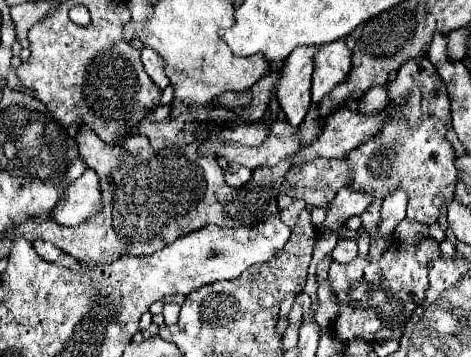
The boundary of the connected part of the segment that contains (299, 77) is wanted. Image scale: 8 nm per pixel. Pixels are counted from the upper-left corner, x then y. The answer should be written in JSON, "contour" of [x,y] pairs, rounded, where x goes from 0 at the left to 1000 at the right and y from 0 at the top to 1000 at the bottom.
{"contour":[[[633,129],[620,140],[607,168],[594,224],[586,241],[586,263],[594,297],[620,353],[637,353],[654,303],[658,303],[658,241],[662,241],[662,196],[667,196],[667,129]]]}

